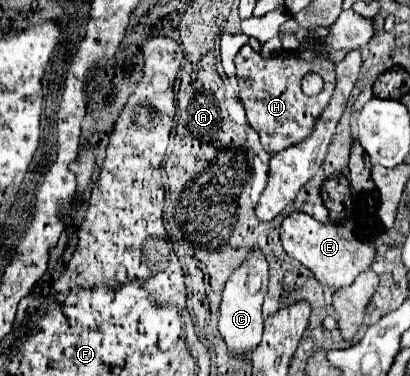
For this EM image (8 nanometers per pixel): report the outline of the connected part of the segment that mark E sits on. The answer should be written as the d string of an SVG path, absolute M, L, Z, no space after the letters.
M290 213L282 221L280 241L284 251L292 259L300 261L306 269L310 269L322 285L330 285L334 289L352 285L358 273L370 269L376 253L374 245L356 233L356 225L352 219L344 223L320 223L306 213Z

